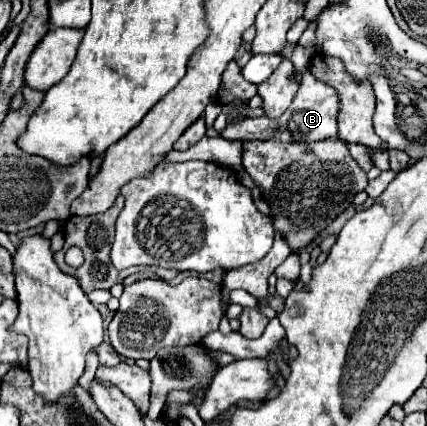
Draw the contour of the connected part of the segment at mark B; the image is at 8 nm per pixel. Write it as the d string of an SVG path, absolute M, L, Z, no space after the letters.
M296 45L290 58L296 72L300 74L300 89L292 101L292 105L284 111L280 119L244 119L238 123L228 123L226 129L222 131L224 139L238 139L238 141L250 141L250 139L276 139L276 141L302 141L302 143L314 143L314 141L324 141L324 139L338 139L338 129L336 129L336 111L338 111L338 97L332 87L326 83L318 81L308 70L308 64L316 54L314 47L304 48Z

